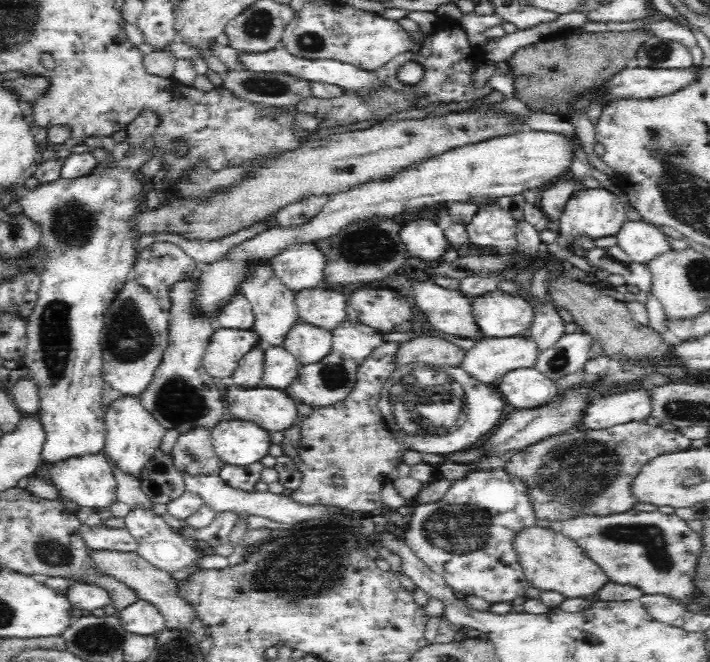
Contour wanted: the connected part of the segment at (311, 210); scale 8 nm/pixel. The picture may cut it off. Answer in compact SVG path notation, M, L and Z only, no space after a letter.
M328 193L306 196L301 200L282 206L272 215L255 223L254 226L265 226L266 229L266 226L297 226L297 224L306 223L317 214L317 211L321 210L329 196Z

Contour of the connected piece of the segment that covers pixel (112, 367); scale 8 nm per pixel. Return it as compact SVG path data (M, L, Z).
M131 278L126 281L124 288L120 290L112 306L107 310L103 320L103 332L101 334L102 366L100 374L105 386L114 388L122 397L138 397L148 388L154 373L162 362L165 351L168 348L168 336L170 332L171 313L160 308L158 301L140 287Z

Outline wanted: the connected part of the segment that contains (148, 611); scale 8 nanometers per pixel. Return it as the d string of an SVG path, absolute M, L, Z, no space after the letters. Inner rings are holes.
M140 599L119 611L118 617L124 630L137 637L156 636L166 628L163 614L154 605Z

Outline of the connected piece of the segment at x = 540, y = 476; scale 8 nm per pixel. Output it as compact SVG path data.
M647 421L616 423L604 428L583 425L581 430L567 430L562 434L544 438L507 457L503 467L506 473L512 475L524 486L528 501L532 505L534 520L548 520L553 523L571 521L578 517L607 517L622 512L635 511L639 498L635 495L635 484L643 466L652 459L663 454L688 450L691 440L678 430L666 430L662 426L653 426Z

